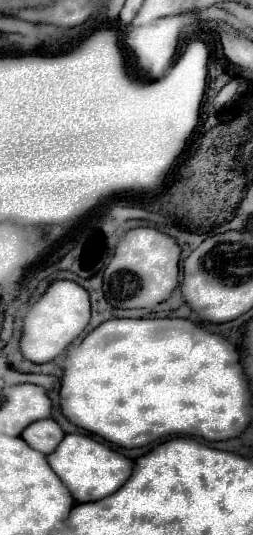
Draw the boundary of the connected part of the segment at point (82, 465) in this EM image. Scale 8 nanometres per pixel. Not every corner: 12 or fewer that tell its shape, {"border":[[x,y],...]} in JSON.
{"border":[[84,434],[46,460],[76,502],[110,496],[130,460]]}

